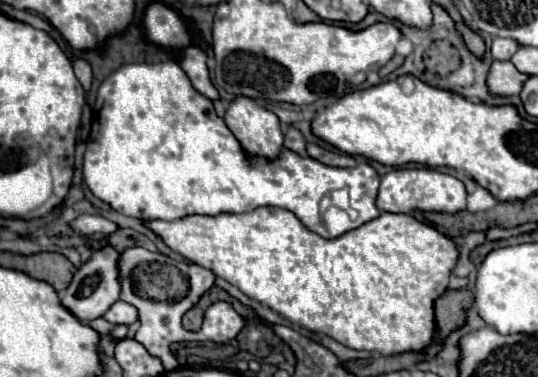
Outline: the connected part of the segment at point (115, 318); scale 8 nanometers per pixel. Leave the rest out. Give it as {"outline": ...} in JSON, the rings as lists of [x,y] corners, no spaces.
{"outline":[[[117,301],[111,311],[107,311],[105,319],[113,325],[133,325],[137,319],[139,319],[139,311],[135,307],[131,307],[129,303],[123,303],[123,301]]]}

